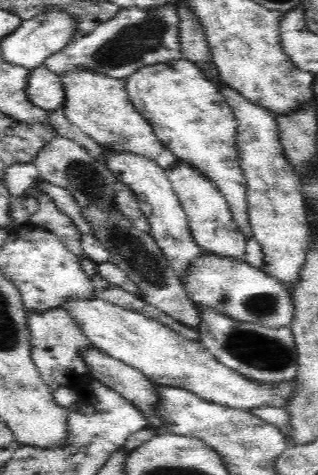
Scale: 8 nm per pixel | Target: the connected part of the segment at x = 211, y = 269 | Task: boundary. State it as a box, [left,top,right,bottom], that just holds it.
[186,252,293,327]

